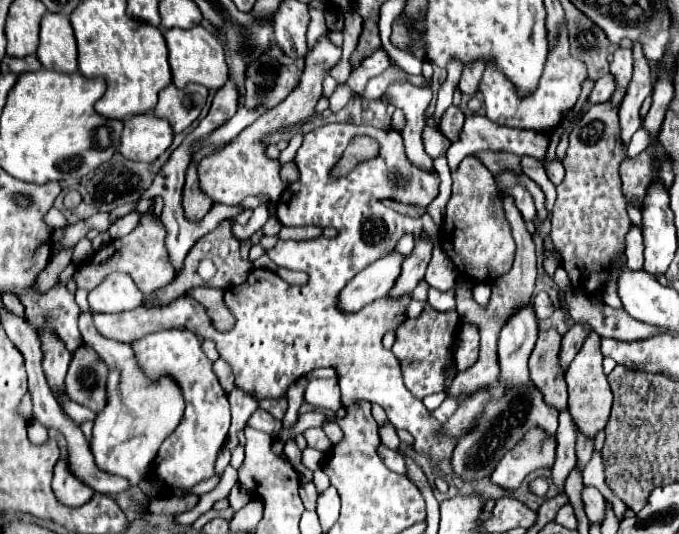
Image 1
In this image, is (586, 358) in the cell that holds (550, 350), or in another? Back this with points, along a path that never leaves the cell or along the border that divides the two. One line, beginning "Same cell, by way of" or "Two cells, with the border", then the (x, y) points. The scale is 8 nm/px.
Two cells, with the border (565, 369), (565, 379), (567, 384), (567, 391), (569, 394), (568, 409)

